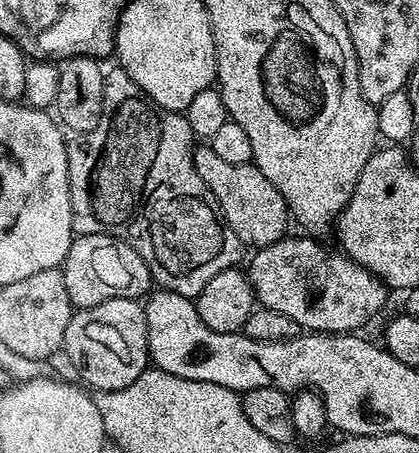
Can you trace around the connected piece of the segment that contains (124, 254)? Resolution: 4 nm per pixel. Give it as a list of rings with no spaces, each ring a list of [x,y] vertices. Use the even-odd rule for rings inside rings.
[[[112,234],[76,235],[65,257],[61,275],[67,284],[67,296],[77,310],[86,310],[116,298],[140,299],[151,286],[151,275],[143,256],[139,256],[128,242]]]

